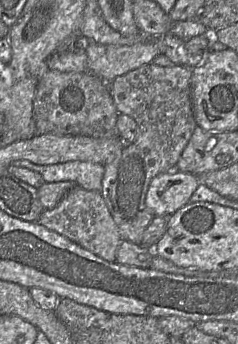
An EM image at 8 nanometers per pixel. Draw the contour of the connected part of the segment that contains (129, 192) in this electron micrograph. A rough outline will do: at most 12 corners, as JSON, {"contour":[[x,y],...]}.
{"contour":[[150,63],[116,77],[136,140],[104,165],[103,199],[123,240],[155,218],[155,176],[198,126],[192,69]]}

